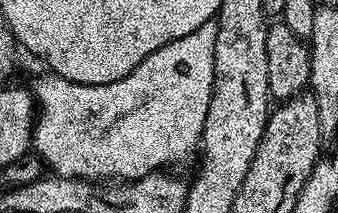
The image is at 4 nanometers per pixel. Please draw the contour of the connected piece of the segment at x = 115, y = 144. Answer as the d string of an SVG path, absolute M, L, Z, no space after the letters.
M214 20L200 24L196 32L188 32L188 36L180 36L180 40L156 48L156 52L136 64L128 76L112 80L112 84L85 86L46 72L32 86L36 103L33 153L45 165L47 162L57 177L83 180L133 180L184 161L193 150L195 153L199 149L202 141L204 120L212 100L217 27Z

